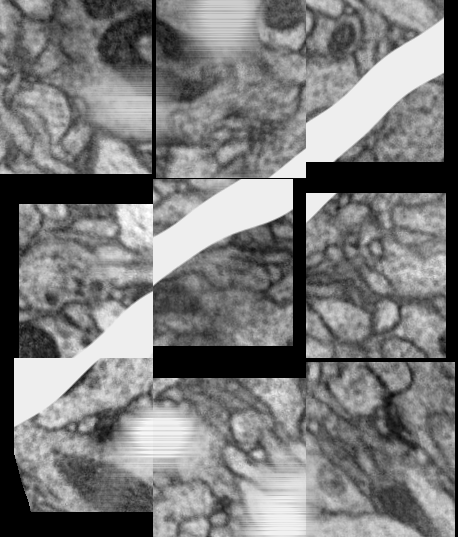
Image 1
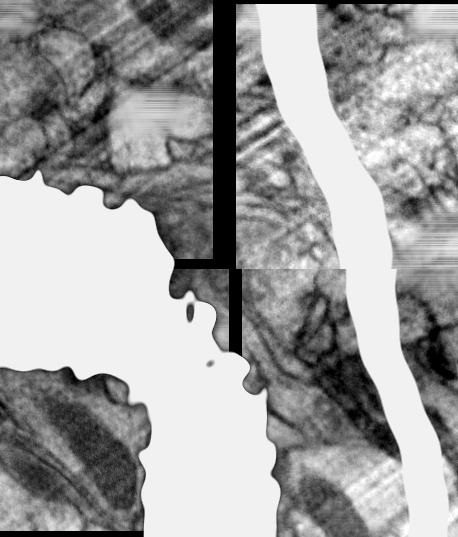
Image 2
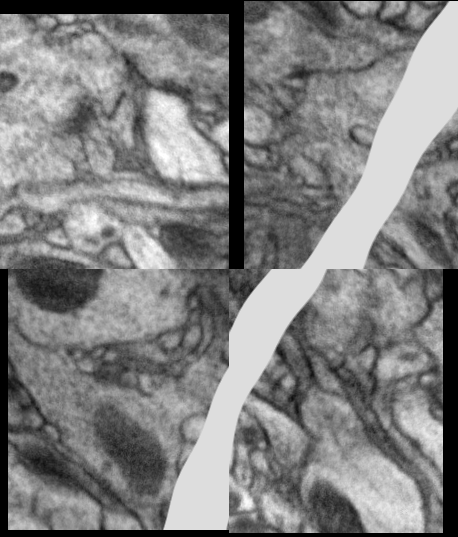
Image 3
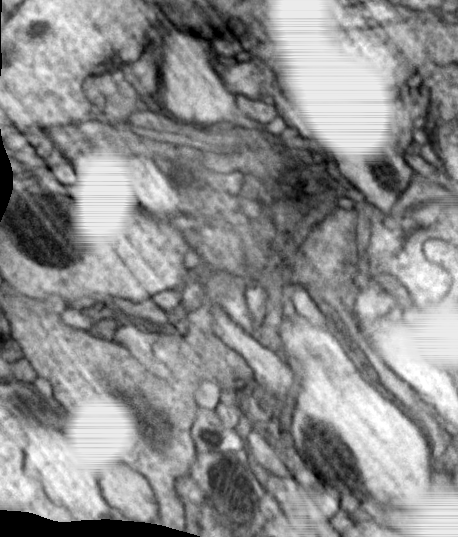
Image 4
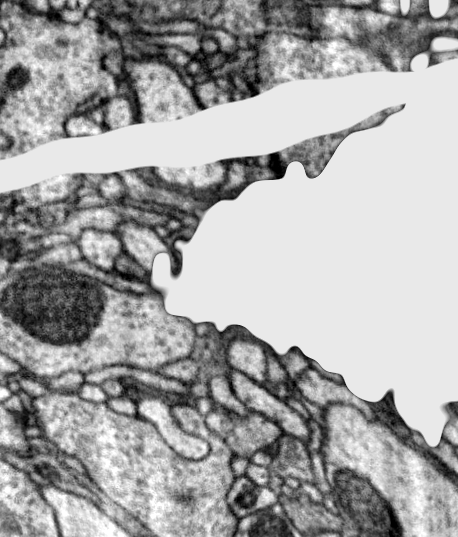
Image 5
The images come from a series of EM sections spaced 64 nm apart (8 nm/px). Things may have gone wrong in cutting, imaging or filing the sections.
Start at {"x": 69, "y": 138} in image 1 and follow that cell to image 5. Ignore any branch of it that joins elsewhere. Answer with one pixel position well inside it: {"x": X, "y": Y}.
{"x": 119, "y": 112}

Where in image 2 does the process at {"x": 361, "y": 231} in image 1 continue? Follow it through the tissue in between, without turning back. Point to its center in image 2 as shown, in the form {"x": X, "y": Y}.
{"x": 444, "y": 160}

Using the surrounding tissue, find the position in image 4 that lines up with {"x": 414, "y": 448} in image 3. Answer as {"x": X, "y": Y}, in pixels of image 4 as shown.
{"x": 413, "y": 393}

